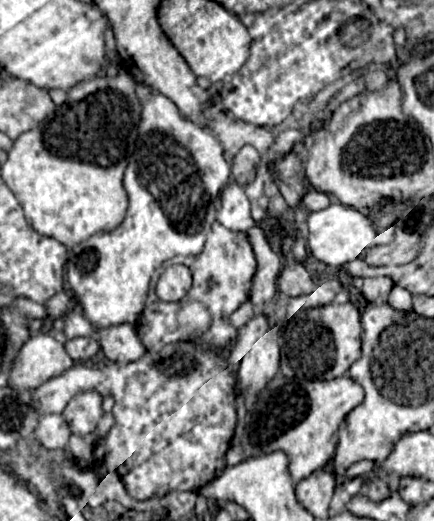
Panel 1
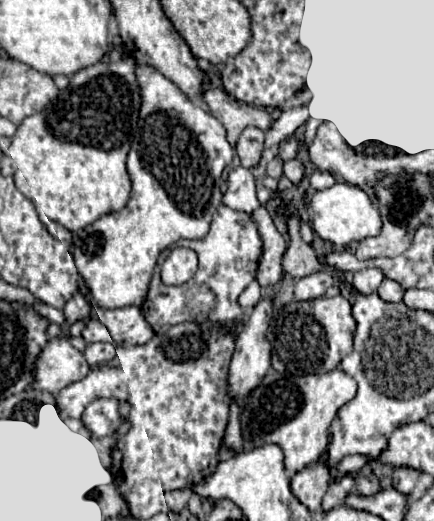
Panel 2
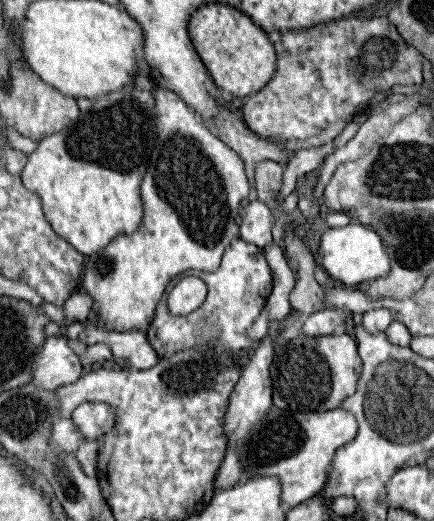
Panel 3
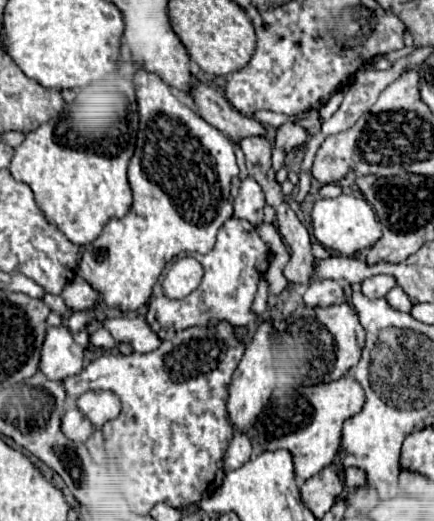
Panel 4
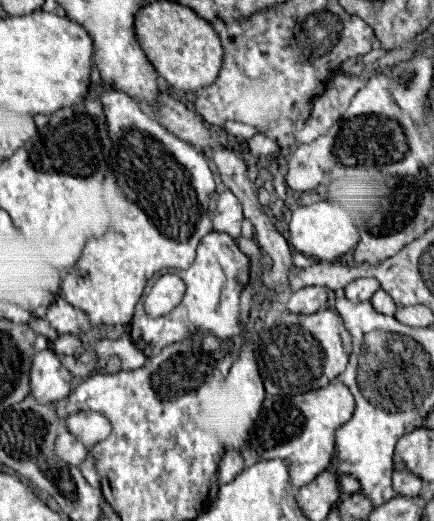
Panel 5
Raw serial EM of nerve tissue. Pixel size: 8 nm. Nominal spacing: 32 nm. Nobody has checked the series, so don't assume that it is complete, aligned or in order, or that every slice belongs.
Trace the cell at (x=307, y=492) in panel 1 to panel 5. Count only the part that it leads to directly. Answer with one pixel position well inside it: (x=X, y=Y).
(x=318, y=499)

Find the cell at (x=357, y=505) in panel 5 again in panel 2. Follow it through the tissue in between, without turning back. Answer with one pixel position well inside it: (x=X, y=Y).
(x=368, y=486)

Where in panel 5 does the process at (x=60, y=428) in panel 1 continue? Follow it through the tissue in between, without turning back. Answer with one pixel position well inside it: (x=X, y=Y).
(x=73, y=450)

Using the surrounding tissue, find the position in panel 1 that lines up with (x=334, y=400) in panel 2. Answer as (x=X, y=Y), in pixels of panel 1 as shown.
(x=342, y=406)

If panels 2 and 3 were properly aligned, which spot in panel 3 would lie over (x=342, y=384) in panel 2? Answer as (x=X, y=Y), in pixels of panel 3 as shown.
(x=342, y=424)

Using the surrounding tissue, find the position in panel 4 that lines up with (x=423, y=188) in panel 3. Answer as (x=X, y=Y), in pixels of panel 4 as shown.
(x=411, y=153)

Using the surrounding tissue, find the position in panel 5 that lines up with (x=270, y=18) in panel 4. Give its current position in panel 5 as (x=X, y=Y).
(x=236, y=30)

